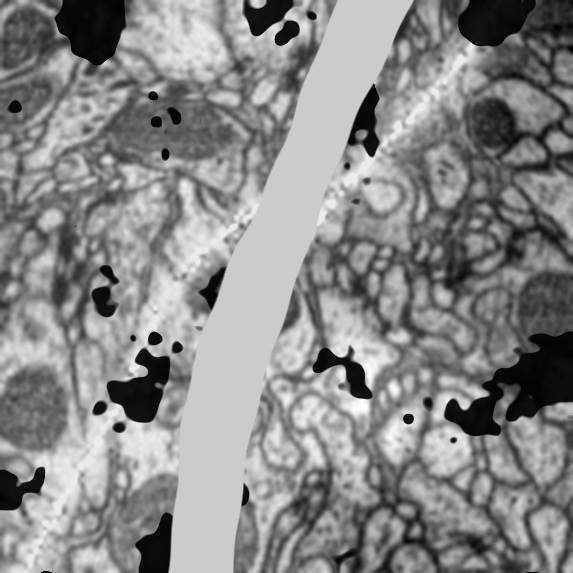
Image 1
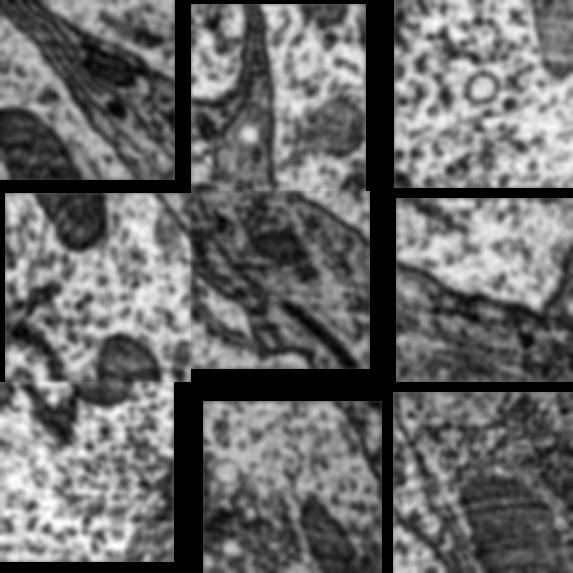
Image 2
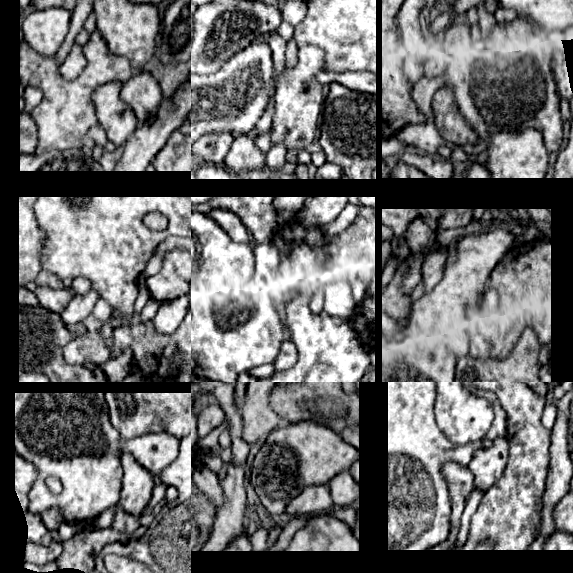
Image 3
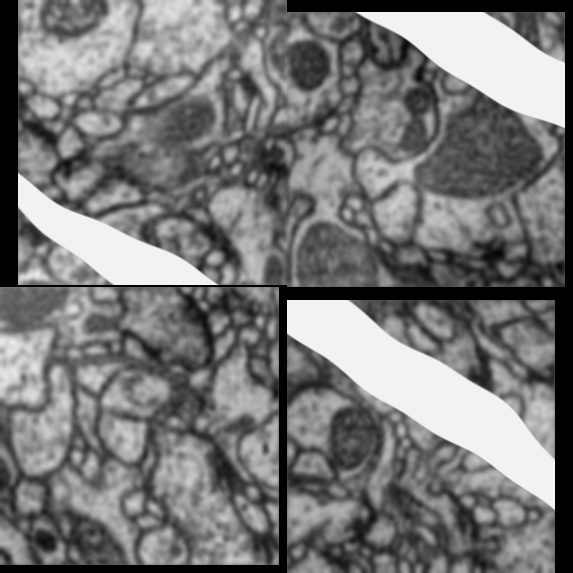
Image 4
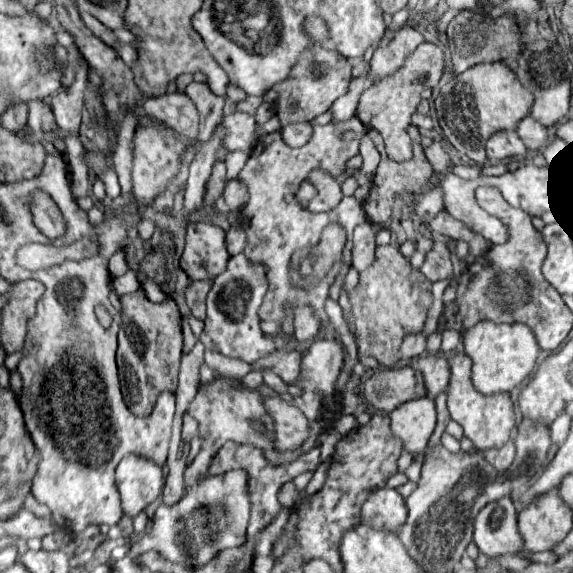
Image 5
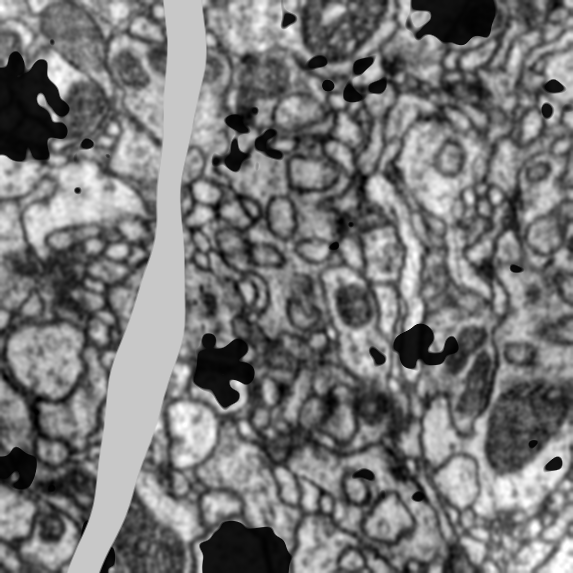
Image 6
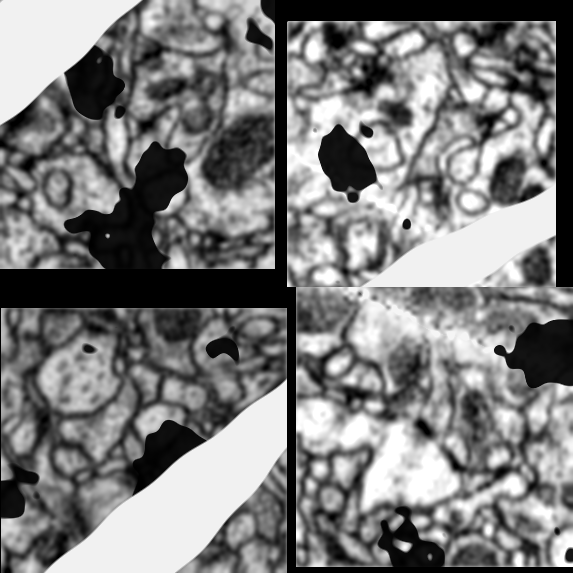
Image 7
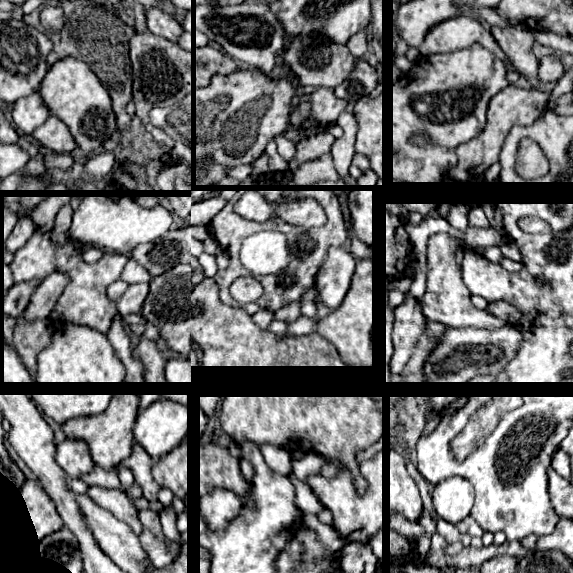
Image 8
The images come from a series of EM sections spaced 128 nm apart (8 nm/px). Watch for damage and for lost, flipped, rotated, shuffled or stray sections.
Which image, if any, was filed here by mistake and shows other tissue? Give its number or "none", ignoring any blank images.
2

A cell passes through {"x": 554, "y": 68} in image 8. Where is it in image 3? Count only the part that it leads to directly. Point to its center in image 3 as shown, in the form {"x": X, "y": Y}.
{"x": 213, "y": 147}

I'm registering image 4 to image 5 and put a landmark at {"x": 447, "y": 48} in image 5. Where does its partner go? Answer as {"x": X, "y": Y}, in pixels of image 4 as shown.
{"x": 387, "y": 314}

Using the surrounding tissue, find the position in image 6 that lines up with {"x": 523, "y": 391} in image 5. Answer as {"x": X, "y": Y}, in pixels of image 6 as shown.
{"x": 18, "y": 398}

